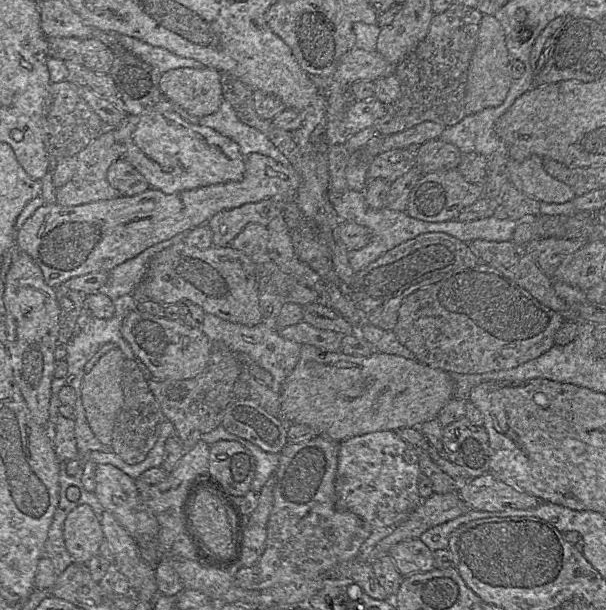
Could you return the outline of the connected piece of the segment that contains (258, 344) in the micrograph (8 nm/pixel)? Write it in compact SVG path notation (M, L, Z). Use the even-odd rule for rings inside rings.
M206 313L200 329L212 342L223 343L234 353L249 355L260 367L268 371L279 384L293 372L300 359L301 344L283 338L273 322L262 321L255 326L247 326Z

